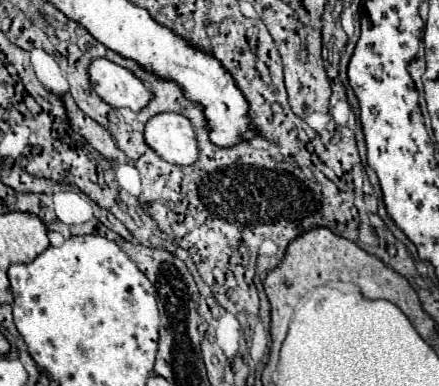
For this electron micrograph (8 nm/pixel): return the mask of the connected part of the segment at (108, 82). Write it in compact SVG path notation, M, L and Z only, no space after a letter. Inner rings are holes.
M95 59L89 75L95 93L111 107L129 107L139 113L155 97L137 75L109 59Z

